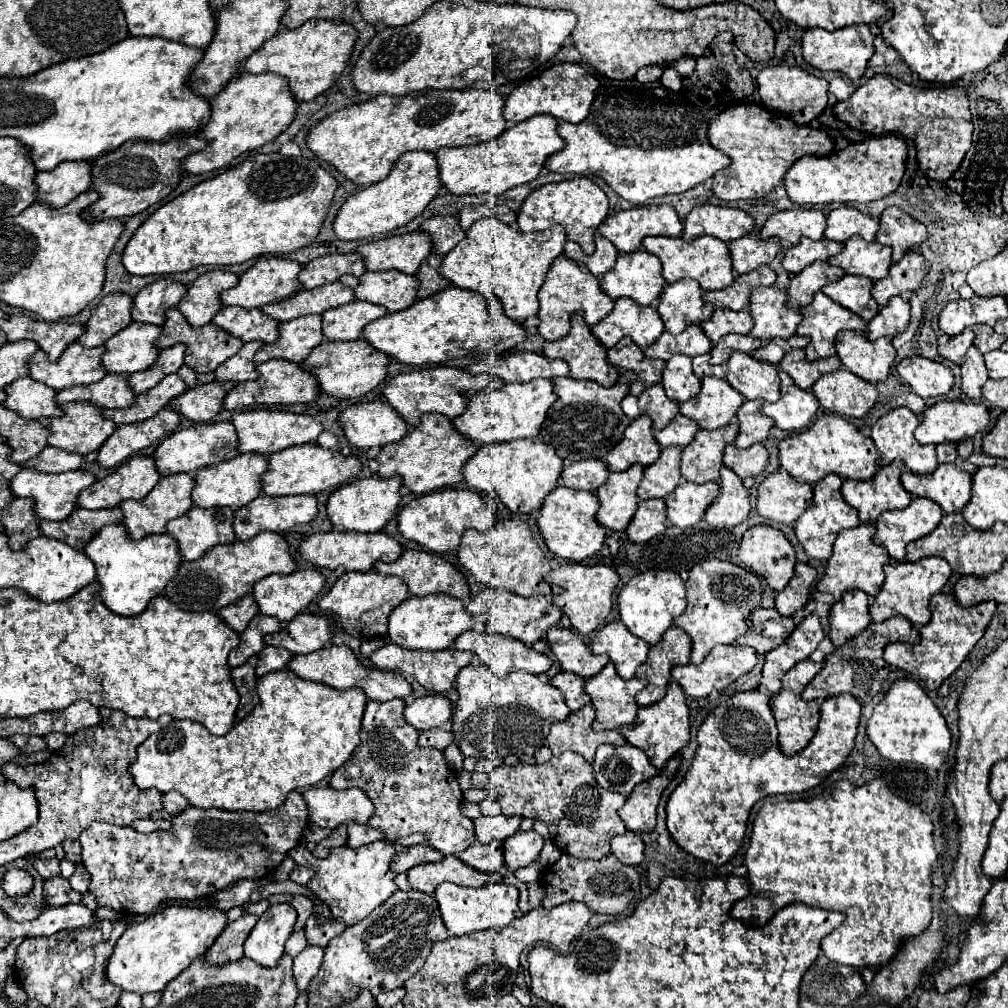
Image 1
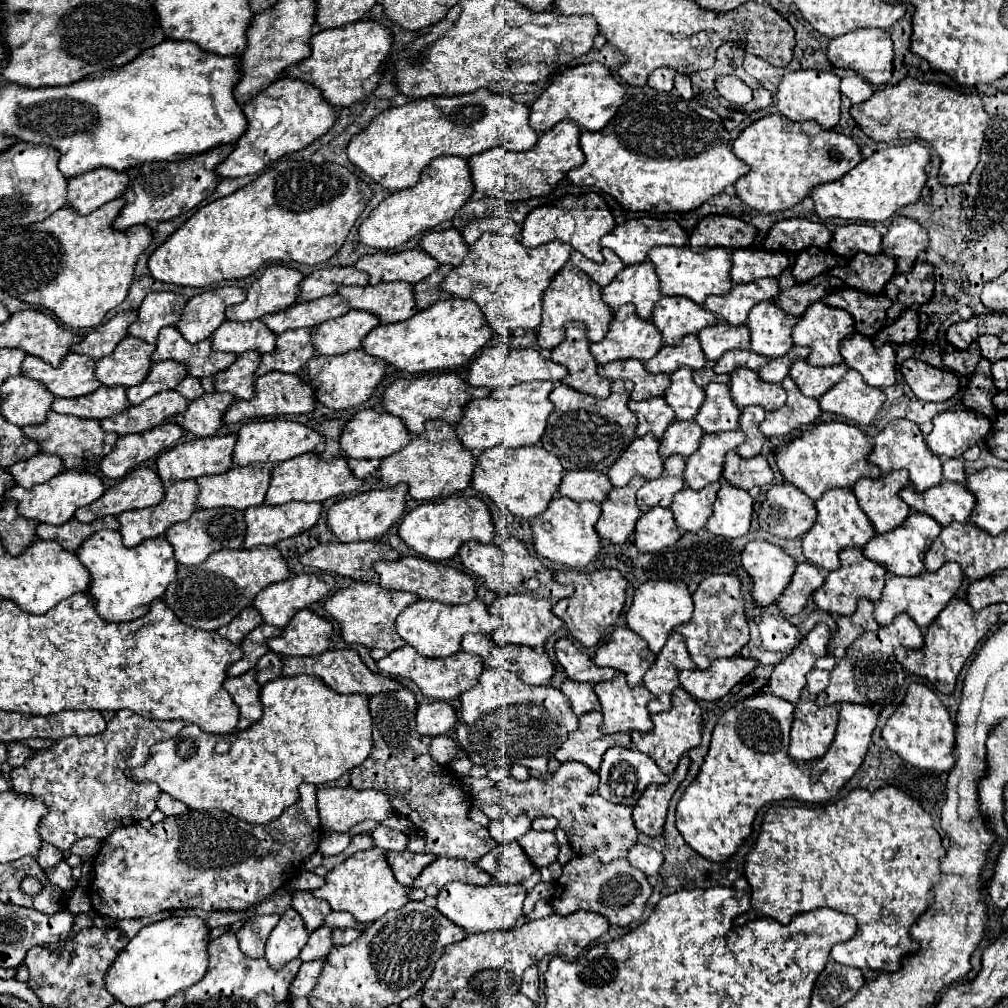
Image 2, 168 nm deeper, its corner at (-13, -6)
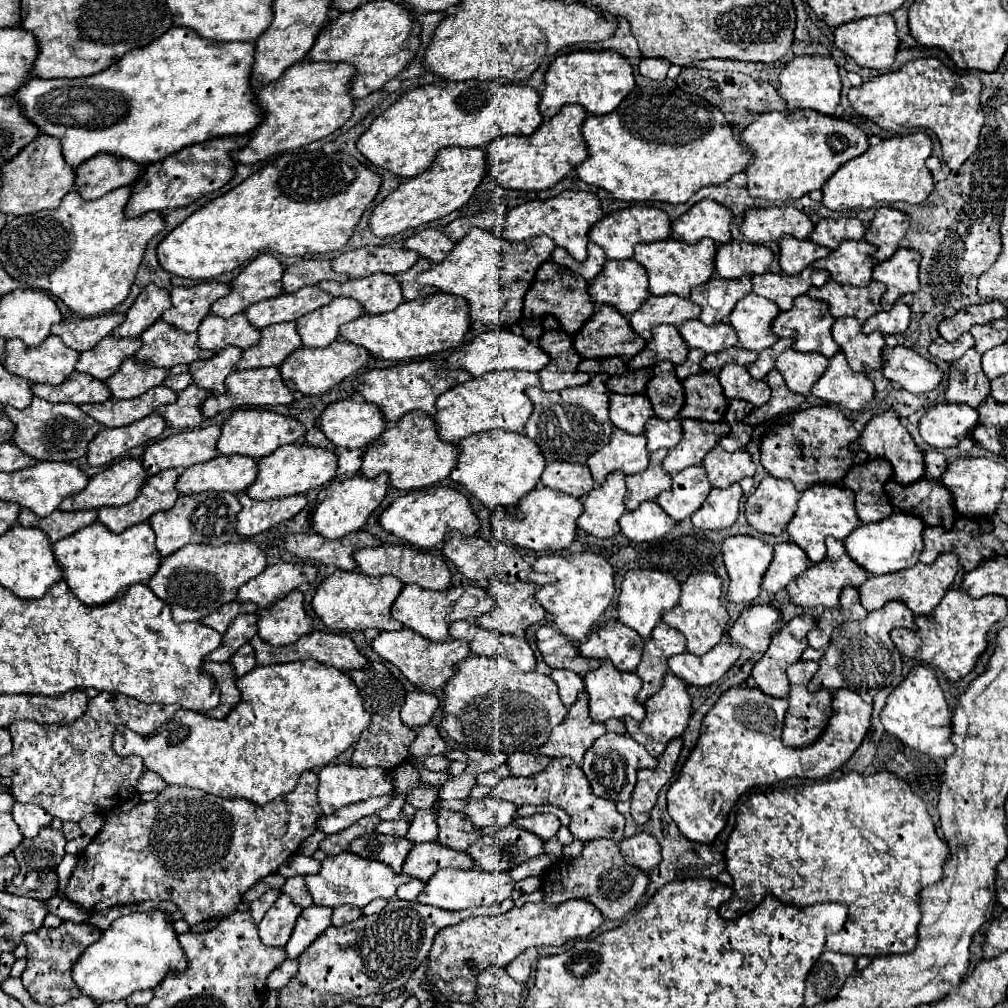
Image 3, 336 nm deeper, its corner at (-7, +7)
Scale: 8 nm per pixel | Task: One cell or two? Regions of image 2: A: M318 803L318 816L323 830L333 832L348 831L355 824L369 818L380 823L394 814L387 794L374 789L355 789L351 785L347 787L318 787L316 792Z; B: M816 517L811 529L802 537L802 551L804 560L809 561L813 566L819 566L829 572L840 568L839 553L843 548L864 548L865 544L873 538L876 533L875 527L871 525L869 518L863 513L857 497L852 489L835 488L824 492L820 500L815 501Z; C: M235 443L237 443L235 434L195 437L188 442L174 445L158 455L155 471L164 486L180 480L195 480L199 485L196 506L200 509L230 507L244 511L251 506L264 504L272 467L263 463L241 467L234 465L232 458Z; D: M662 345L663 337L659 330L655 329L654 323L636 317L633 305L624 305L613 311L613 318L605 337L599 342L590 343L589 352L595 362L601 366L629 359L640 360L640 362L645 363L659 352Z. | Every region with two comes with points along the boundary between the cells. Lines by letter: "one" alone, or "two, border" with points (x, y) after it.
A: one
B: one
C: two, border (234, 466), (221, 473), (201, 475), (195, 480)
D: one

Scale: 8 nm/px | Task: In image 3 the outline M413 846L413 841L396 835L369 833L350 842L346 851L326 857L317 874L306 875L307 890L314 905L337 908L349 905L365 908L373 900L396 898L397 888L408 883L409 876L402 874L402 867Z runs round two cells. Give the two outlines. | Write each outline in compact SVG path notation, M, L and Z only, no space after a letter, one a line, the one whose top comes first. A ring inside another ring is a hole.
M369 833L350 842L347 846L353 852L366 860L376 860L389 865L394 873L402 874L402 867L413 846L413 841L396 835Z
M347 849L338 855L326 857L321 862L319 873L306 875L304 878L314 905L329 908L337 908L340 905L365 908L367 904L379 898L386 900L396 898L397 888L410 880L405 874L394 873L386 863L366 860Z

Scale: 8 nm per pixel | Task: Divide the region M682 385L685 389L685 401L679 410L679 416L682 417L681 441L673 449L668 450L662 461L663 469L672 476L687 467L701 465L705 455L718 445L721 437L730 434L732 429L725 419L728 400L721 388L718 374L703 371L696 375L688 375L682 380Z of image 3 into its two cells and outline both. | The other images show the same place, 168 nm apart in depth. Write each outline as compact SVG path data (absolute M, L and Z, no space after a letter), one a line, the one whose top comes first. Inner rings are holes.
M700 372L688 375L682 380L685 389L685 401L679 416L682 419L700 419L703 421L722 421L728 406L718 374Z
M682 419L681 441L668 450L663 459L663 469L675 475L687 467L701 465L705 455L718 445L719 439L731 432L730 423L722 421L703 421Z

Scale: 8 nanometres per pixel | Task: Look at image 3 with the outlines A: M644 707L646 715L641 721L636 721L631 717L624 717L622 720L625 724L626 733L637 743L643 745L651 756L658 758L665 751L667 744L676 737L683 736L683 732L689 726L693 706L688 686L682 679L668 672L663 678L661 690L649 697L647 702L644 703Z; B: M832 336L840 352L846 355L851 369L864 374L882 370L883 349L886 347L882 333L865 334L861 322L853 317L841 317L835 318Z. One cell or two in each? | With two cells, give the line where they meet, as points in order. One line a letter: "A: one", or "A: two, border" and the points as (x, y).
A: one
B: one

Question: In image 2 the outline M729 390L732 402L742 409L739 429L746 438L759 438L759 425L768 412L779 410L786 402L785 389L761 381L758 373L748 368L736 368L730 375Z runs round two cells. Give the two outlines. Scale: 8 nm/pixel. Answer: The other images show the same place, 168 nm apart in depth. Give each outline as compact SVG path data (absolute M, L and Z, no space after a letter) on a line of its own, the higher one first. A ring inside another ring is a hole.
M736 368L730 375L729 390L732 402L739 409L761 406L767 412L779 410L786 402L785 389L761 381L758 373L748 368Z
M746 406L742 408L739 417L739 429L743 431L746 438L759 438L762 432L759 425L763 422L768 412L761 406Z

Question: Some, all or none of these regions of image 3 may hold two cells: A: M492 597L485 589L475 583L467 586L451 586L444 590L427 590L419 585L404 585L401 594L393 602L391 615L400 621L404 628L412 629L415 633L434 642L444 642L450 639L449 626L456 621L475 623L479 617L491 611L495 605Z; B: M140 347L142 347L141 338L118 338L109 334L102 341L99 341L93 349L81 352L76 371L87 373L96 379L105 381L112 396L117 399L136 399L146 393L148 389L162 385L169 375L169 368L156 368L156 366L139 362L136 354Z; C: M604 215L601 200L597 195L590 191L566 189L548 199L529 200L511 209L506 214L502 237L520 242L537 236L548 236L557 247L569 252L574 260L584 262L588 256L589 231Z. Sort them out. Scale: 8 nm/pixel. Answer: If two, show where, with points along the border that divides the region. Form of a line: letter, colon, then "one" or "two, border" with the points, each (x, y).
A: one
B: two, border (135, 356), (129, 357), (105, 381)
C: one

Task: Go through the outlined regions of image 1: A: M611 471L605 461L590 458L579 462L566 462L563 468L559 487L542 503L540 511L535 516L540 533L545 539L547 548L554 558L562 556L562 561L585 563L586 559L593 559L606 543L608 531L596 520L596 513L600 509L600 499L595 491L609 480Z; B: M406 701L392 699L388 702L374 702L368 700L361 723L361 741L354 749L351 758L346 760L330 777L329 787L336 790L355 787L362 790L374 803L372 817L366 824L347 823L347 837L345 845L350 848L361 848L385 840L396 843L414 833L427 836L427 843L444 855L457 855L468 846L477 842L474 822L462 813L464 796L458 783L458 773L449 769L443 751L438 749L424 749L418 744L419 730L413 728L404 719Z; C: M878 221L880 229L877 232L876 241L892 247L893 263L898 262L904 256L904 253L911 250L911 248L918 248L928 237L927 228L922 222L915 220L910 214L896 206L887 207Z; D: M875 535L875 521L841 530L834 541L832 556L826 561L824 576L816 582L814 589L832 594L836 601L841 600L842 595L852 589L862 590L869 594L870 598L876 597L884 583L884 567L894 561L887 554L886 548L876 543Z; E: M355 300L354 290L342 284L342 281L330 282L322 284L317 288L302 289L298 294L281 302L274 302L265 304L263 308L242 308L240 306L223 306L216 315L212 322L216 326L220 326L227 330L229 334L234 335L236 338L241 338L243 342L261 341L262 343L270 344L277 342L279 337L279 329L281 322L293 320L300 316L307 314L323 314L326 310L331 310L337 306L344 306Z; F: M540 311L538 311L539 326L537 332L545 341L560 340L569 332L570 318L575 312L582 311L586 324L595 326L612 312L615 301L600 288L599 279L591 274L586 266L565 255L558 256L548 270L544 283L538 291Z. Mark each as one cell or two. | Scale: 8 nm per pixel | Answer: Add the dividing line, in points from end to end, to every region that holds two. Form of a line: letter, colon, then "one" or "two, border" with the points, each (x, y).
A: two, border (560, 484), (576, 489), (588, 489), (594, 492)
B: two, border (366, 823), (369, 827), (378, 830), (384, 839)
C: one
D: one
E: two, border (260, 309), (270, 315), (280, 323)
F: one

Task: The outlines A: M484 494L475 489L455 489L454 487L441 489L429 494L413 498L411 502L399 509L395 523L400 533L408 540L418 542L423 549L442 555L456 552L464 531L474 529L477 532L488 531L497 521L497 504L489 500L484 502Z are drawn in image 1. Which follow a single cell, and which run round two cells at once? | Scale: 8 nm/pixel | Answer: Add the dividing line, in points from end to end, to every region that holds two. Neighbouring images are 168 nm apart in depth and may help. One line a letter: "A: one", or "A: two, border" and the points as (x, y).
A: one

